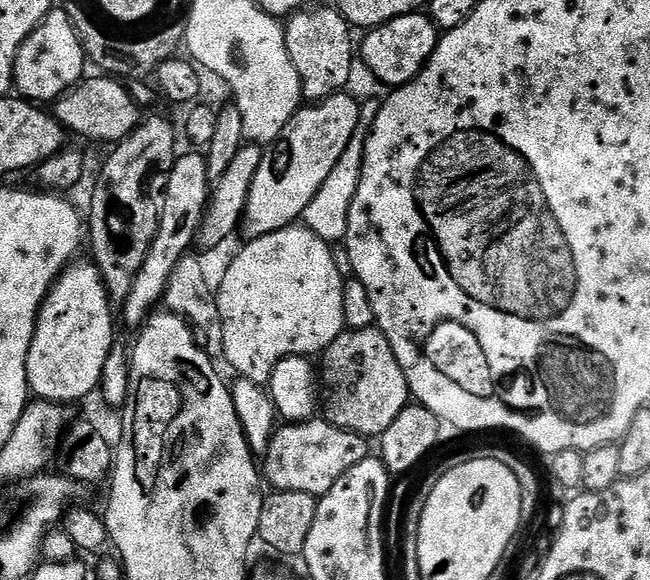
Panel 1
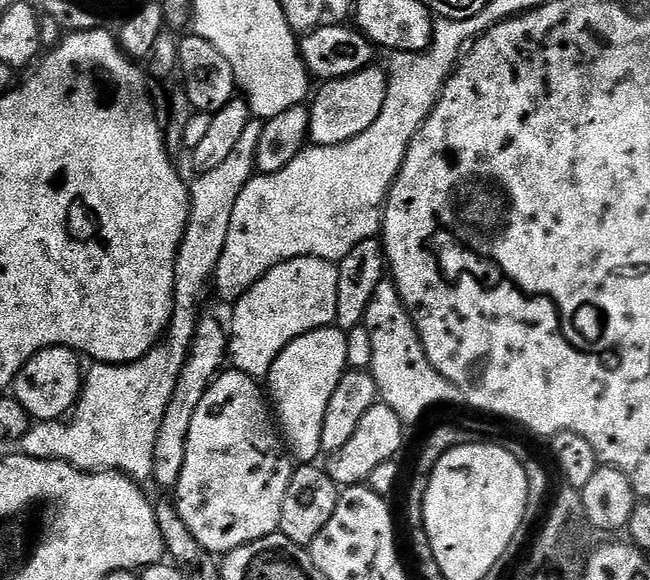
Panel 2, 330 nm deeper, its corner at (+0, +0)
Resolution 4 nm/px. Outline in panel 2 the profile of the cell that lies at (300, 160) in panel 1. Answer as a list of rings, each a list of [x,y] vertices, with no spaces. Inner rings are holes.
[[[369,66],[349,76],[321,83],[317,92],[315,89],[308,108],[310,114],[308,138],[313,145],[321,144],[333,148],[342,142],[350,142],[350,138],[374,126],[378,114],[382,114],[382,102],[386,102],[388,85],[387,71],[383,67],[376,67]]]

